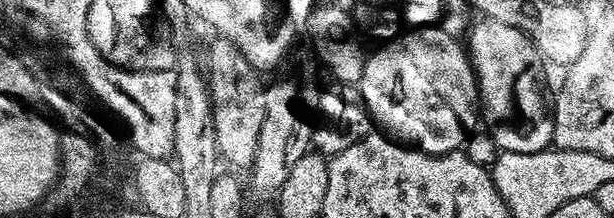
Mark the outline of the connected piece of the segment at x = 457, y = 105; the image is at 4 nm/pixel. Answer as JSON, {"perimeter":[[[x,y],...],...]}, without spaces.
{"perimeter":[[[415,27],[407,32],[380,44],[379,50],[364,60],[358,86],[363,102],[371,112],[372,122],[392,138],[423,153],[454,153],[462,150],[463,140],[470,135],[475,117],[477,121],[481,113],[479,82],[475,79],[475,69],[471,66],[464,42],[438,27]]]}

